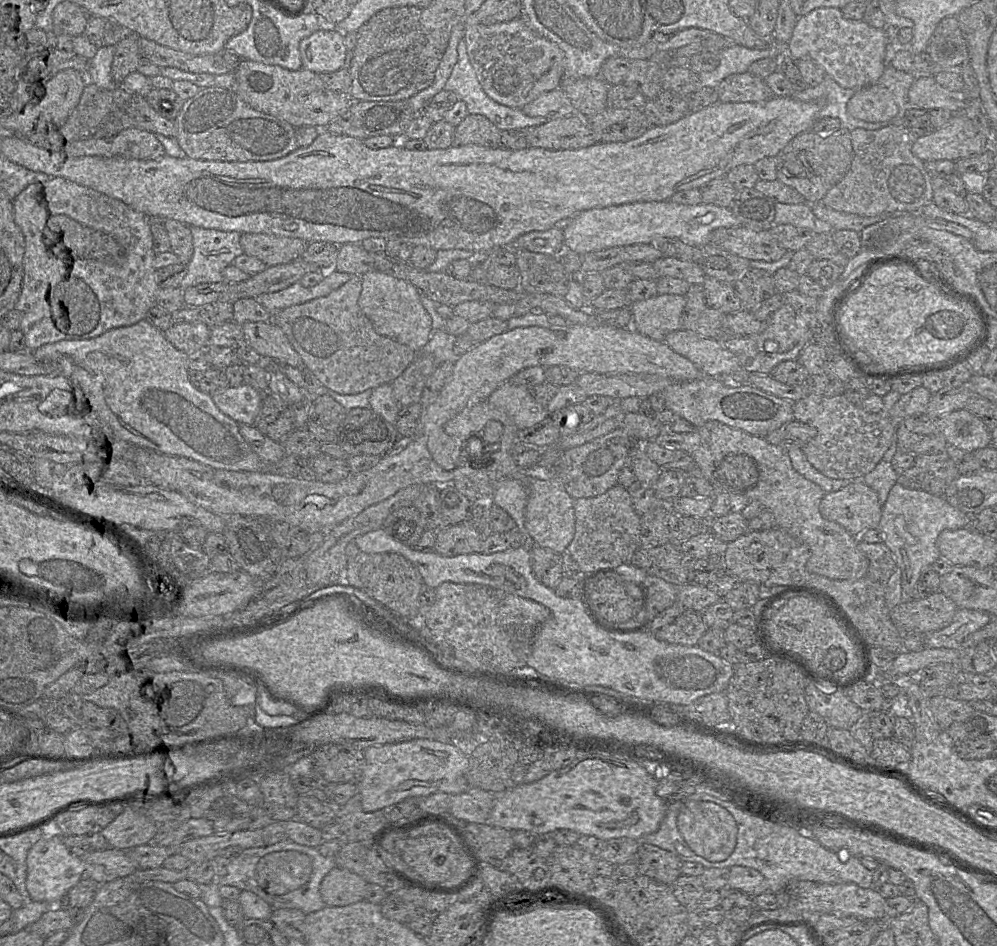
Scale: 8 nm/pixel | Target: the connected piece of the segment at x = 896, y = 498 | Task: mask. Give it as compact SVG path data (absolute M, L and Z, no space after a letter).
M896 482L889 491L882 506L879 528L883 542L892 552L896 566L901 571L903 600L912 597L912 590L920 578L920 573L928 565L939 559L937 538L945 529L959 529L969 526L969 516L951 505L944 496L930 492L906 488Z

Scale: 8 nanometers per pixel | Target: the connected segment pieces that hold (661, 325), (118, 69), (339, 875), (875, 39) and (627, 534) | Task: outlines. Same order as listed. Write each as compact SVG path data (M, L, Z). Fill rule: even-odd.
M657 294L646 300L632 302L632 328L639 333L663 341L667 334L682 328L686 297Z
M135 33L127 35L115 45L115 54L112 62L112 77L116 85L130 73L137 71L142 56L139 48L140 37Z
M336 866L323 878L320 895L327 906L347 906L365 899L368 884L358 874Z
M821 7L797 18L792 36L785 45L785 55L793 60L811 57L841 87L861 89L878 82L885 69L888 36L864 20L849 20L839 8Z
M617 483L599 496L574 499L574 509L575 534L567 551L584 573L606 567L617 568L622 564L630 563L632 555L641 547L641 516L633 508L630 490Z

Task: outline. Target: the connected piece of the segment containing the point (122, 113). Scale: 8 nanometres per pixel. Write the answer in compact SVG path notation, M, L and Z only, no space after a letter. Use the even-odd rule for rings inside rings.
M93 83L86 84L78 105L61 127L35 132L33 135L24 138L46 150L61 151L68 142L112 137L128 128L137 128L153 134L160 133L166 137L176 138L175 120L160 115L151 107L145 97L129 92L122 86L103 89Z

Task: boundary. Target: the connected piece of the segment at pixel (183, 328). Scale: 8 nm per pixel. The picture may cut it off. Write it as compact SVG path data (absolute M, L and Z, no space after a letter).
M201 321L173 323L164 332L164 336L176 349L188 355L200 349L207 349L210 328Z

